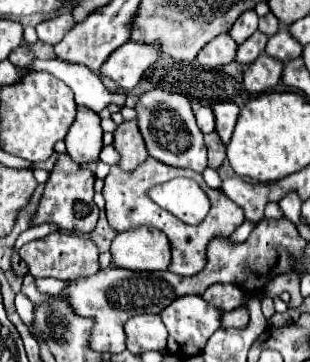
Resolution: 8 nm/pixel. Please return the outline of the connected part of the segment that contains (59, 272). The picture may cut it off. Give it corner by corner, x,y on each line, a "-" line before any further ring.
52,232
40,240
28,242
22,246
22,260
28,264
30,274
34,278
58,278
58,280
72,280
76,276
92,276
98,272
98,246
84,234
66,234
66,232

